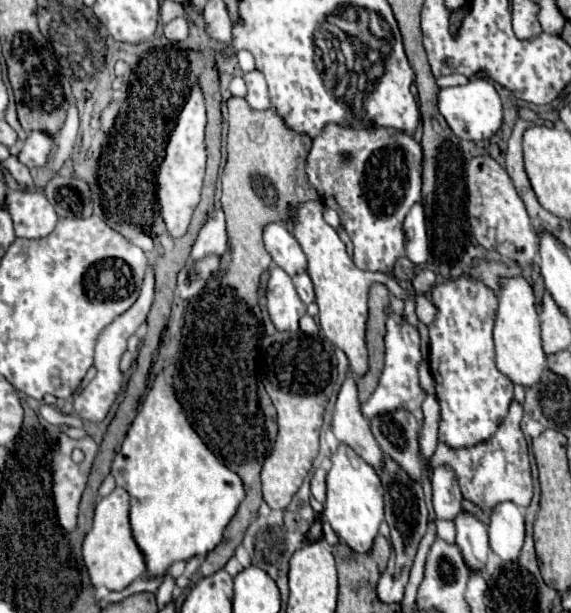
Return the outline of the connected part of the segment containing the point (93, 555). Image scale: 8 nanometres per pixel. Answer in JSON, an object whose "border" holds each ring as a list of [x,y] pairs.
{"border":[[[114,489],[108,497],[102,497],[98,501],[92,529],[84,537],[82,557],[84,557],[84,565],[88,569],[88,575],[94,587],[104,585],[110,591],[120,591],[126,585],[130,585],[134,579],[146,573],[142,553],[138,553],[138,545],[134,545],[134,539],[130,537],[128,493],[124,489]]]}

